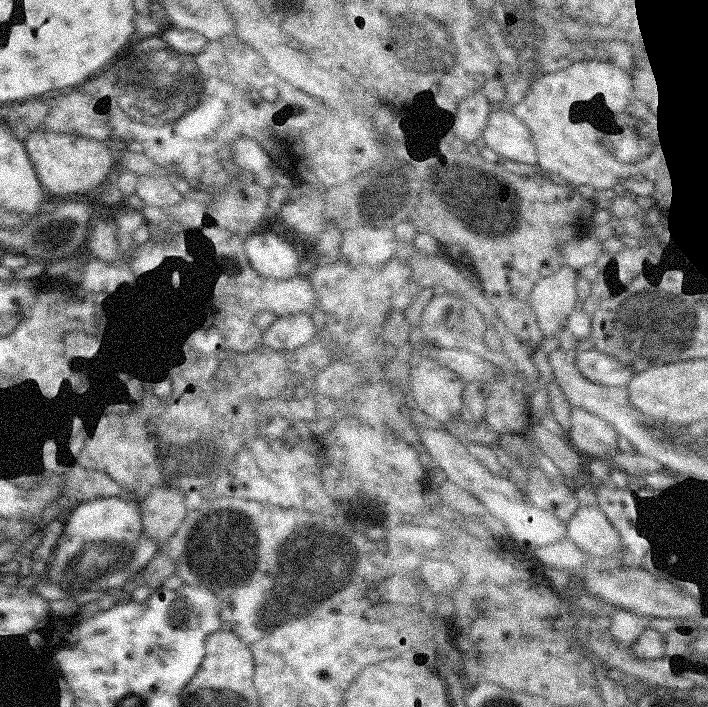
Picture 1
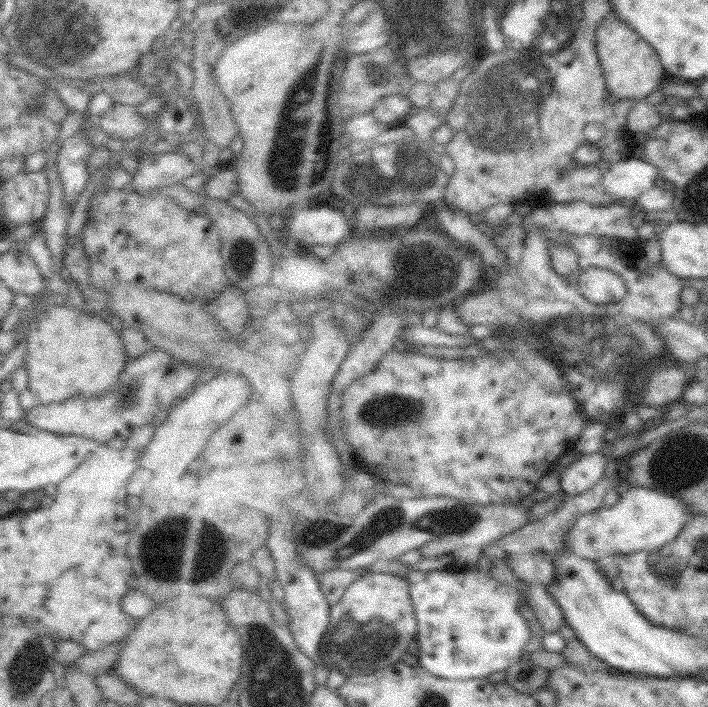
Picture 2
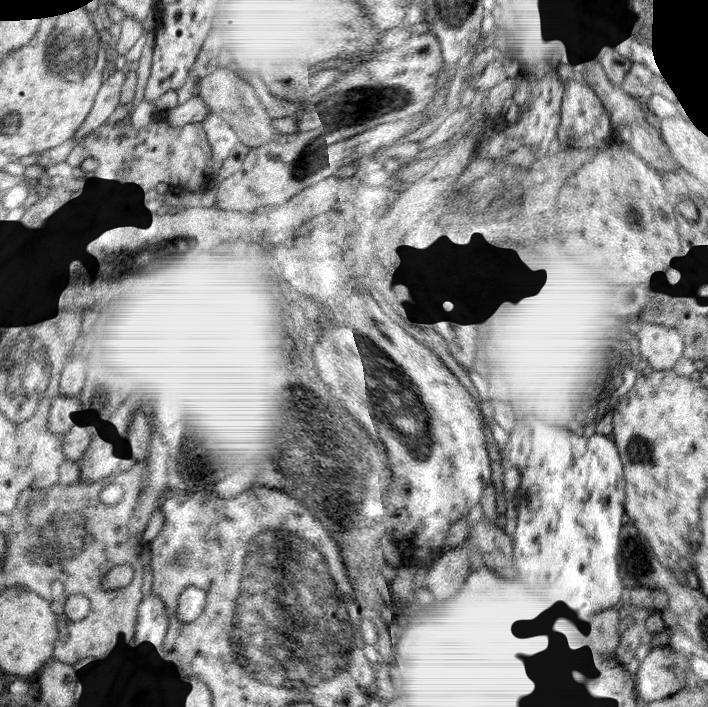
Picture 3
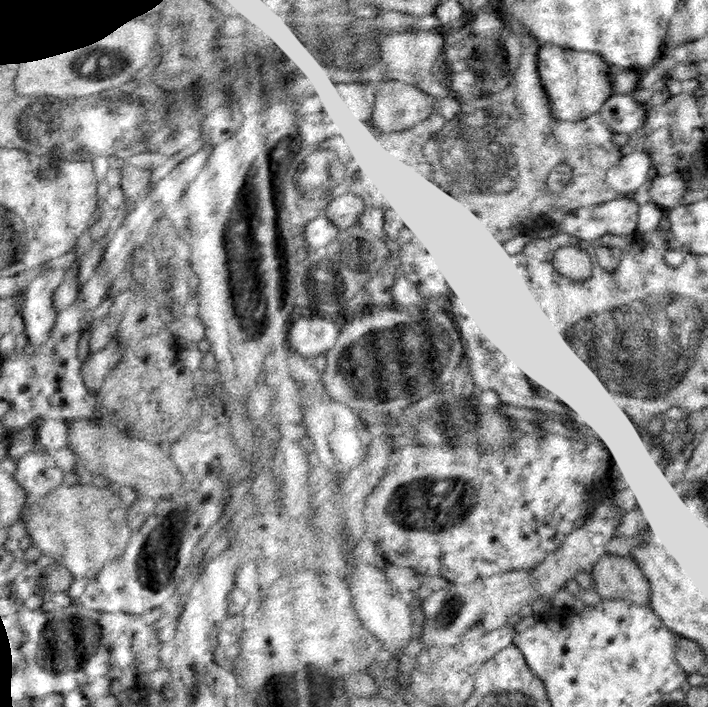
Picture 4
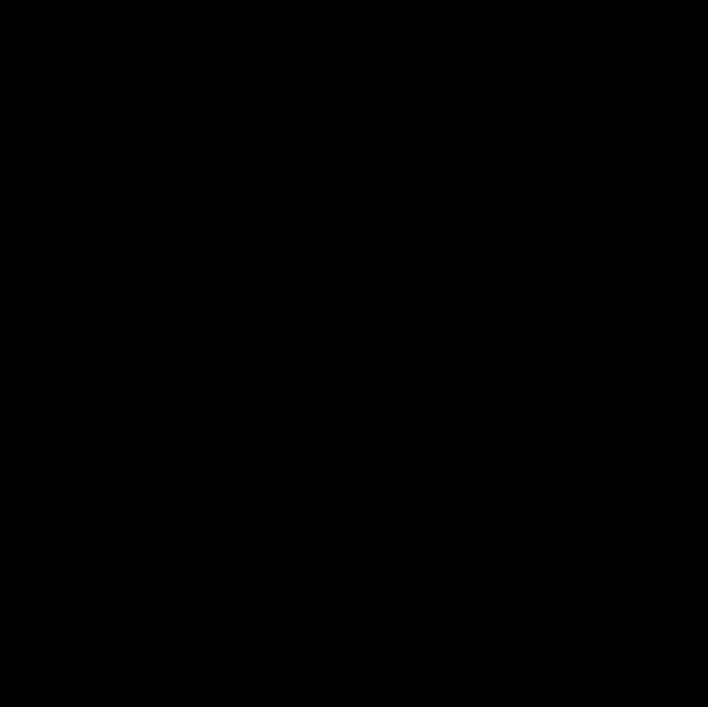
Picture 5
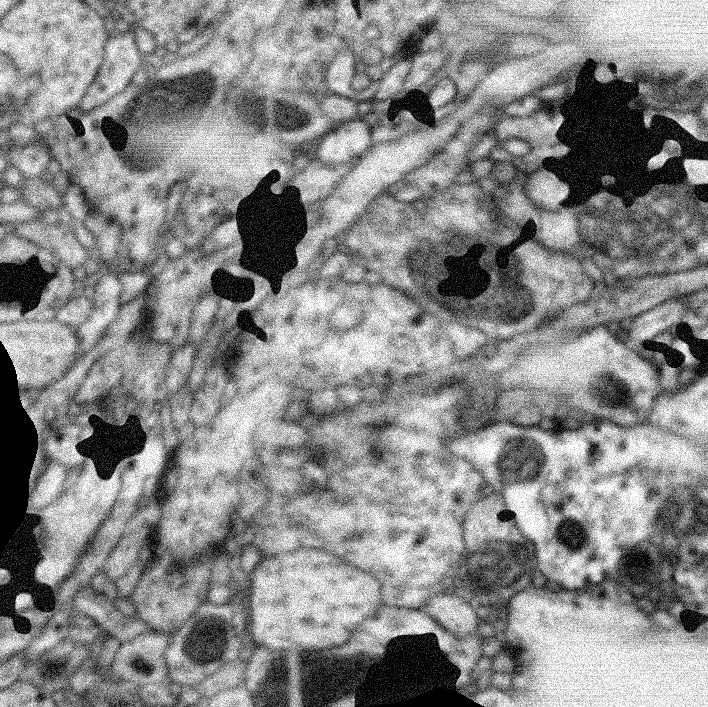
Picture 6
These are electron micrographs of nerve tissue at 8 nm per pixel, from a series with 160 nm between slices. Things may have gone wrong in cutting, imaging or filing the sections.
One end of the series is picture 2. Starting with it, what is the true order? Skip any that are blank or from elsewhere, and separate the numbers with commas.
2, 4, 3, 6, 1

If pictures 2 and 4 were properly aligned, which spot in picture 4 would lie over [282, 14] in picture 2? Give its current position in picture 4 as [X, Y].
[207, 146]

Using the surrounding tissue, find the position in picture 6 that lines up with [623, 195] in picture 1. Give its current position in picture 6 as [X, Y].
[19, 146]

